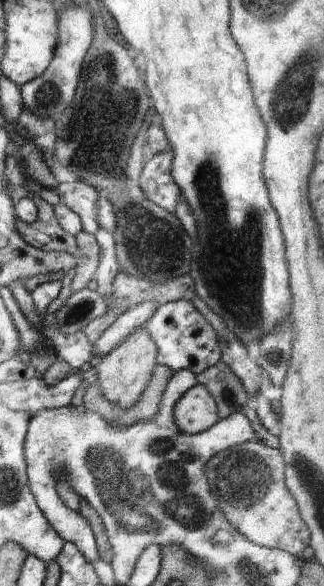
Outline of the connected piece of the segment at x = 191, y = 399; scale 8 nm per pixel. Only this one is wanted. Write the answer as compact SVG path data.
M197 383L176 402L173 418L181 432L197 434L210 429L220 416L212 394Z

